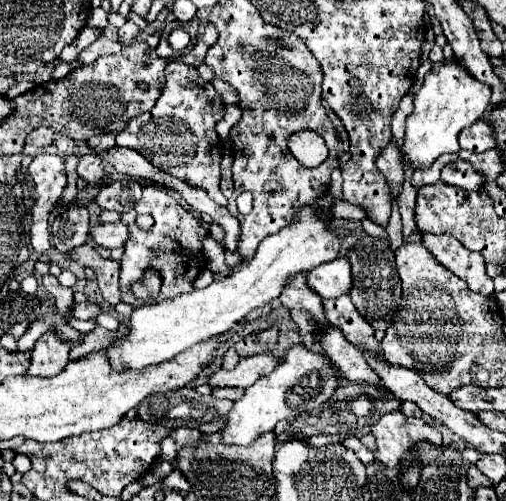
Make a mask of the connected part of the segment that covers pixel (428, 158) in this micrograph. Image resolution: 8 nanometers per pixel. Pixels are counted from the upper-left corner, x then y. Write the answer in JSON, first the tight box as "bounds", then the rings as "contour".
{"bounds":[400,61,490,171],"contour":[[[456,61],[434,63],[432,71],[424,77],[422,89],[414,97],[414,111],[406,117],[404,143],[402,143],[402,149],[400,149],[402,165],[410,163],[410,169],[416,171],[416,169],[430,167],[444,153],[458,153],[460,151],[460,145],[458,145],[460,131],[464,127],[476,123],[484,115],[484,111],[488,109],[488,103],[490,103],[490,87],[486,87],[484,83],[476,81],[474,77],[470,77],[462,65],[458,65]]]}

